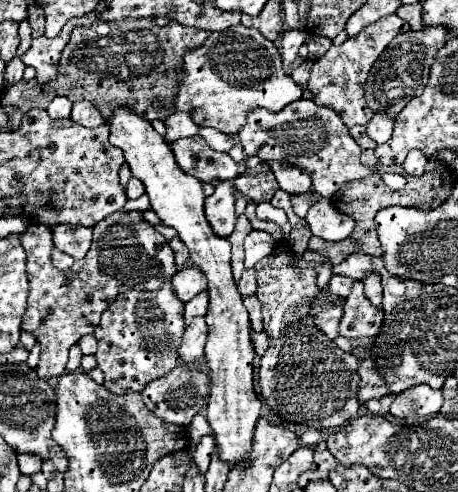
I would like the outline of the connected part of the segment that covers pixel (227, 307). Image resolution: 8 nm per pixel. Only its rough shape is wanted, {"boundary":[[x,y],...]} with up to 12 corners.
{"boundary":[[151,122],[107,124],[209,280],[207,420],[219,456],[247,460],[263,404],[231,244],[205,220],[203,184]]}

